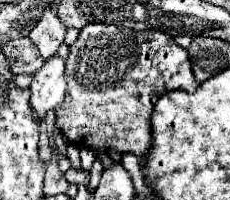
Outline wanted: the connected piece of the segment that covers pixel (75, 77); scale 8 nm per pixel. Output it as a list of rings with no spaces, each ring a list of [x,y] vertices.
[[[86,24],[80,30],[78,40],[70,46],[70,56],[66,58],[66,98],[56,108],[56,126],[62,136],[78,146],[80,150],[118,150],[132,152],[138,158],[148,156],[152,146],[152,124],[150,116],[158,98],[170,90],[194,92],[198,82],[192,74],[188,50],[178,46],[172,36],[164,32],[136,32],[124,26],[112,24]]]

